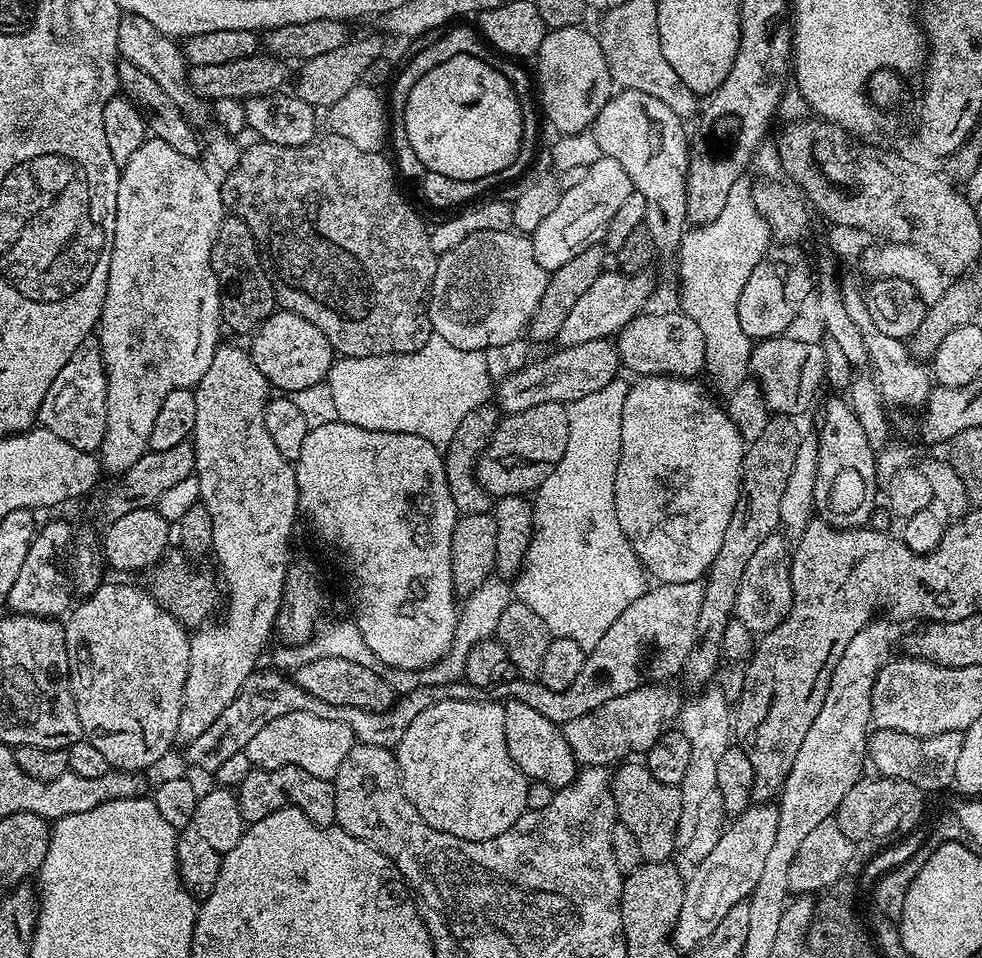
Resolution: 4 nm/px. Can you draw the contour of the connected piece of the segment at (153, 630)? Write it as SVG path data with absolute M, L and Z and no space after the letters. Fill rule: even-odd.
M104 584L101 588L94 589L92 596L86 597L80 605L78 604L71 609L64 624L64 637L68 651L68 680L72 684L78 722L82 722L84 739L90 742L90 746L96 747L101 752L102 758L106 758L106 762L113 769L121 772L143 773L144 768L154 767L171 750L172 743L177 743L178 740L178 718L182 718L182 698L186 686L186 674L190 666L189 629L181 621L175 620L147 591L135 588L132 584Z

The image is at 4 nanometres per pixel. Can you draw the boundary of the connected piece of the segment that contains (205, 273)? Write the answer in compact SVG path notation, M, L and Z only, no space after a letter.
M145 138L130 162L120 169L110 274L98 325L100 352L108 372L106 438L98 449L98 457L108 474L130 470L134 462L144 457L149 451L154 418L158 418L166 394L179 388L195 389L202 374L210 370L210 362L214 362L216 349L222 344L220 287L212 269L212 251L226 215L226 196L218 180L200 162L197 157L178 154L166 142Z

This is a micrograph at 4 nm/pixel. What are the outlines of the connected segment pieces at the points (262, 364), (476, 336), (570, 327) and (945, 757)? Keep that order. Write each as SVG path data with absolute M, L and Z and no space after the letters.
M277 310L270 318L263 320L255 332L251 333L250 340L252 340L252 348L250 347L252 361L258 366L258 370L262 370L262 374L273 389L281 388L284 391L281 393L293 394L308 386L327 381L328 372L334 363L334 353L330 342L326 342L326 334L322 334L318 326L306 322L306 318L298 318L298 314L293 312Z
M515 230L470 234L458 246L439 253L426 301L433 333L460 350L504 348L525 335L538 302L546 294L549 275L538 266L527 235Z
M606 270L574 302L570 309L570 314L566 314L566 322L562 322L562 330L558 330L555 338L557 345L570 348L582 342L594 342L595 340L607 340L615 337L626 327L635 316L641 315L645 311L644 303L652 296L652 280L647 271L642 271L636 275L625 275L620 270Z
M876 730L869 735L867 759L870 761L877 773L882 776L892 776L902 782L910 782L918 786L921 792L931 793L931 788L952 788L954 784L954 773L956 770L956 753L964 741L963 732L947 732L941 736L911 736L902 734L898 730Z

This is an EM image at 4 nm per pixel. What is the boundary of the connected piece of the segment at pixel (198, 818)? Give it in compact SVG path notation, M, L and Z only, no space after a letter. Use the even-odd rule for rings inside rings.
M212 786L208 793L205 791L201 795L194 818L190 818L190 822L179 829L176 838L180 880L193 896L203 898L212 893L214 882L218 882L218 874L222 870L222 862L226 854L238 846L245 827L246 821L242 818L240 802L233 789Z

